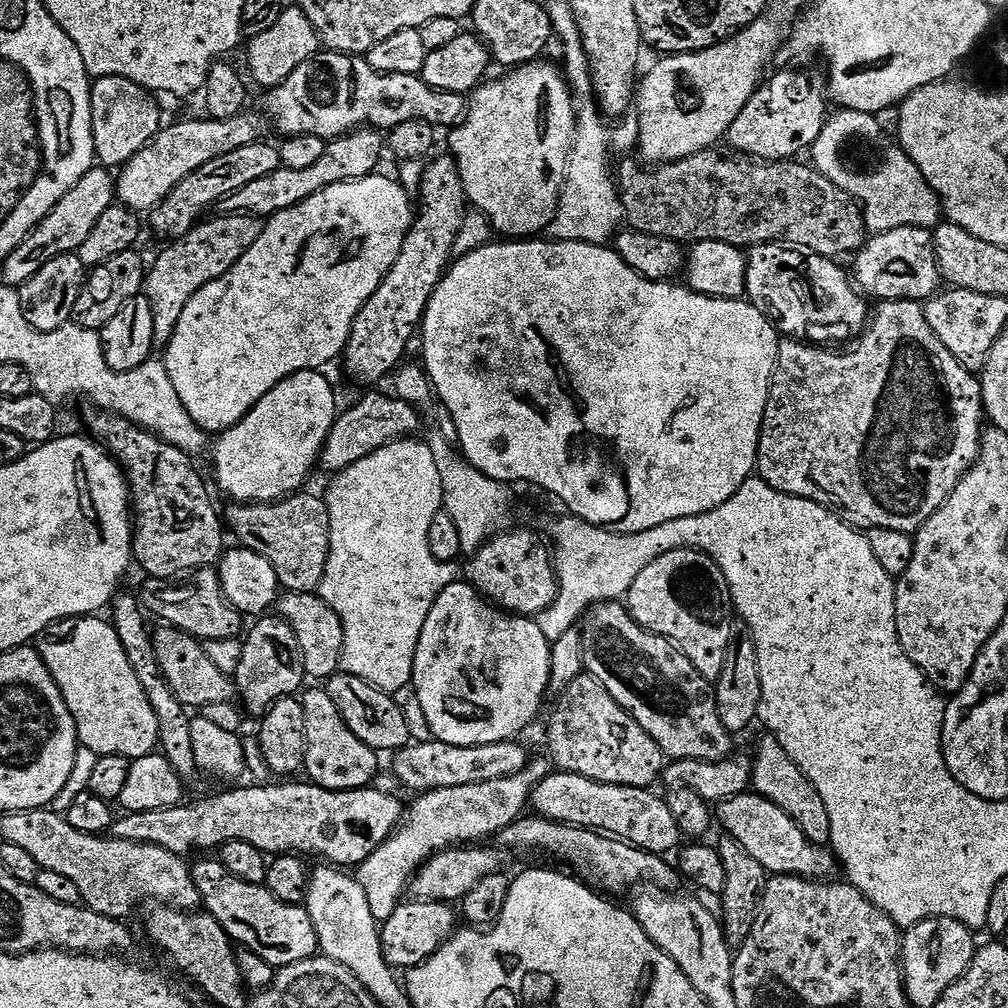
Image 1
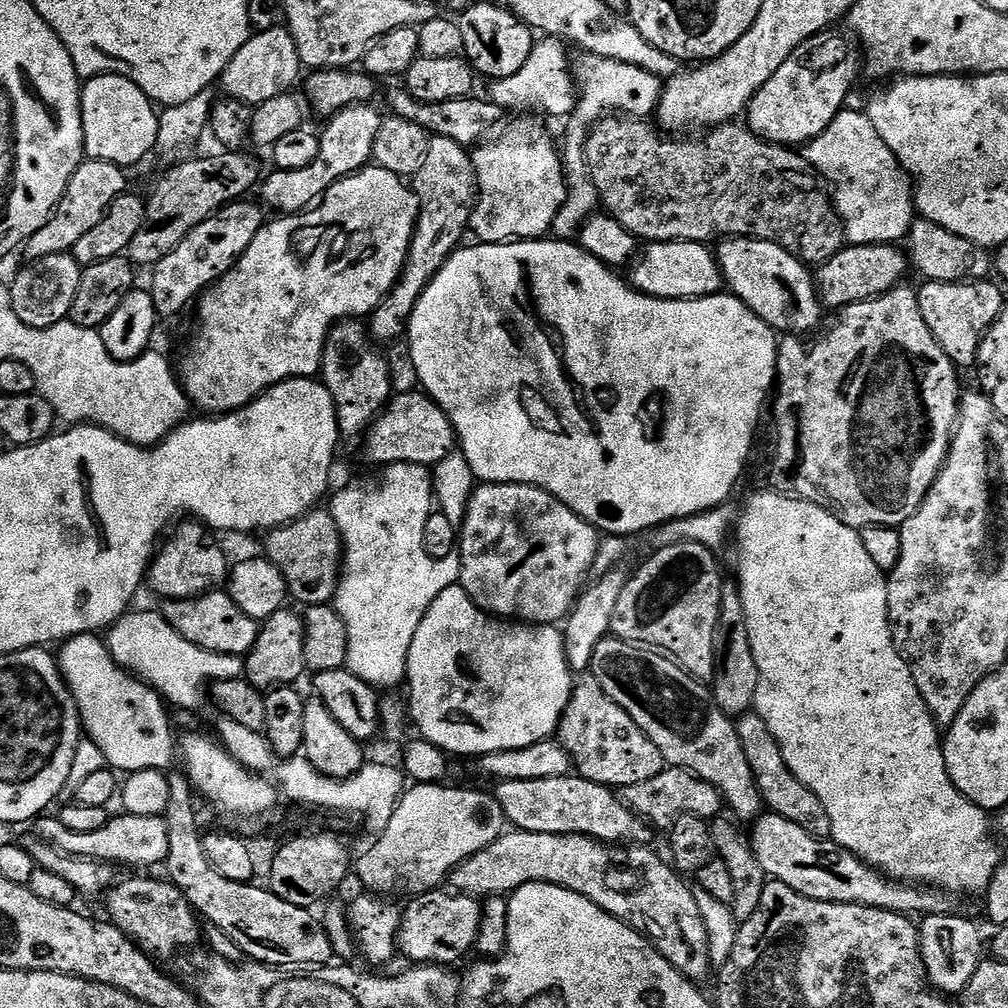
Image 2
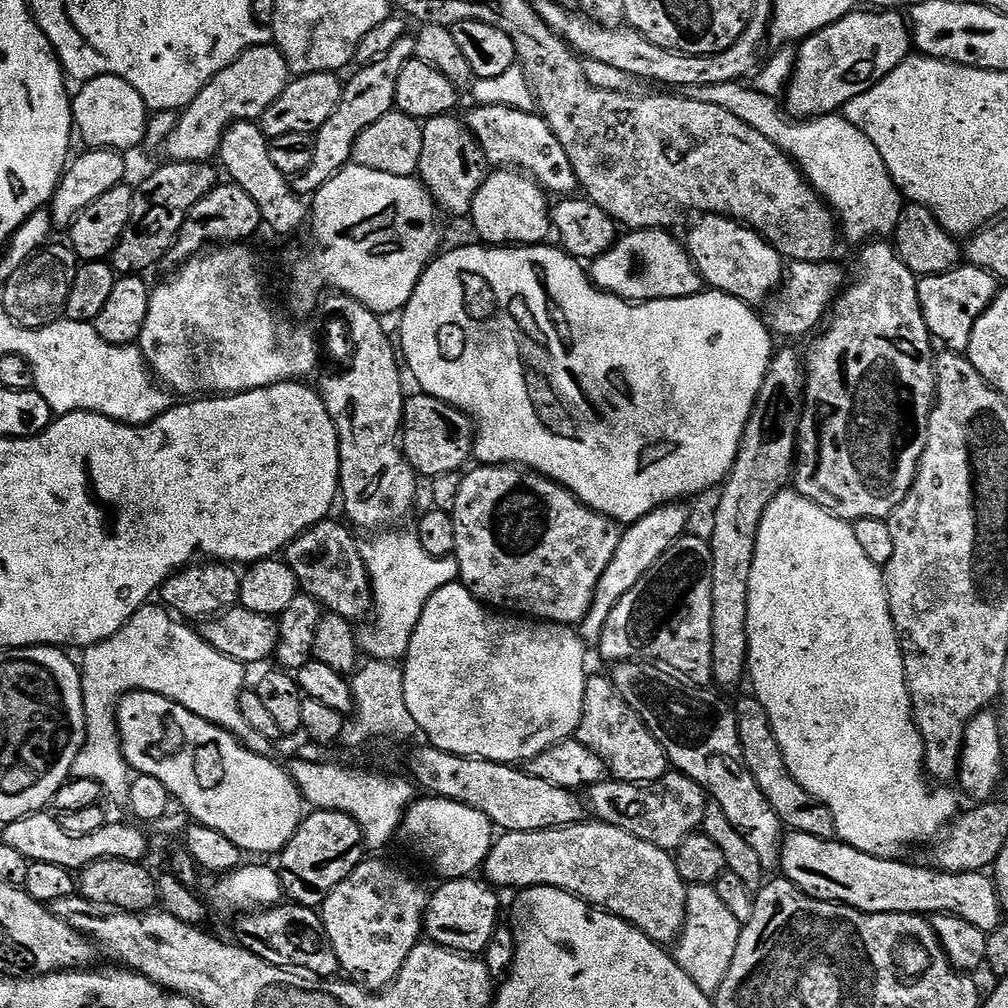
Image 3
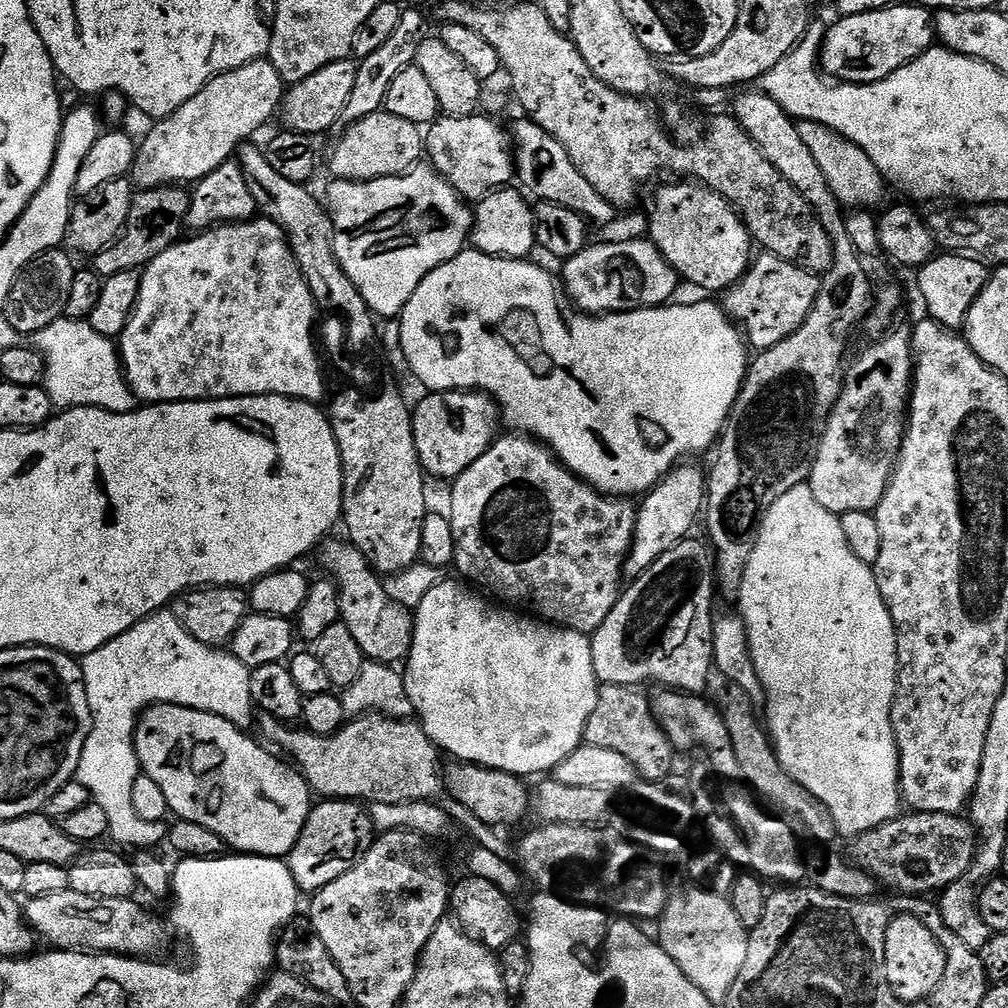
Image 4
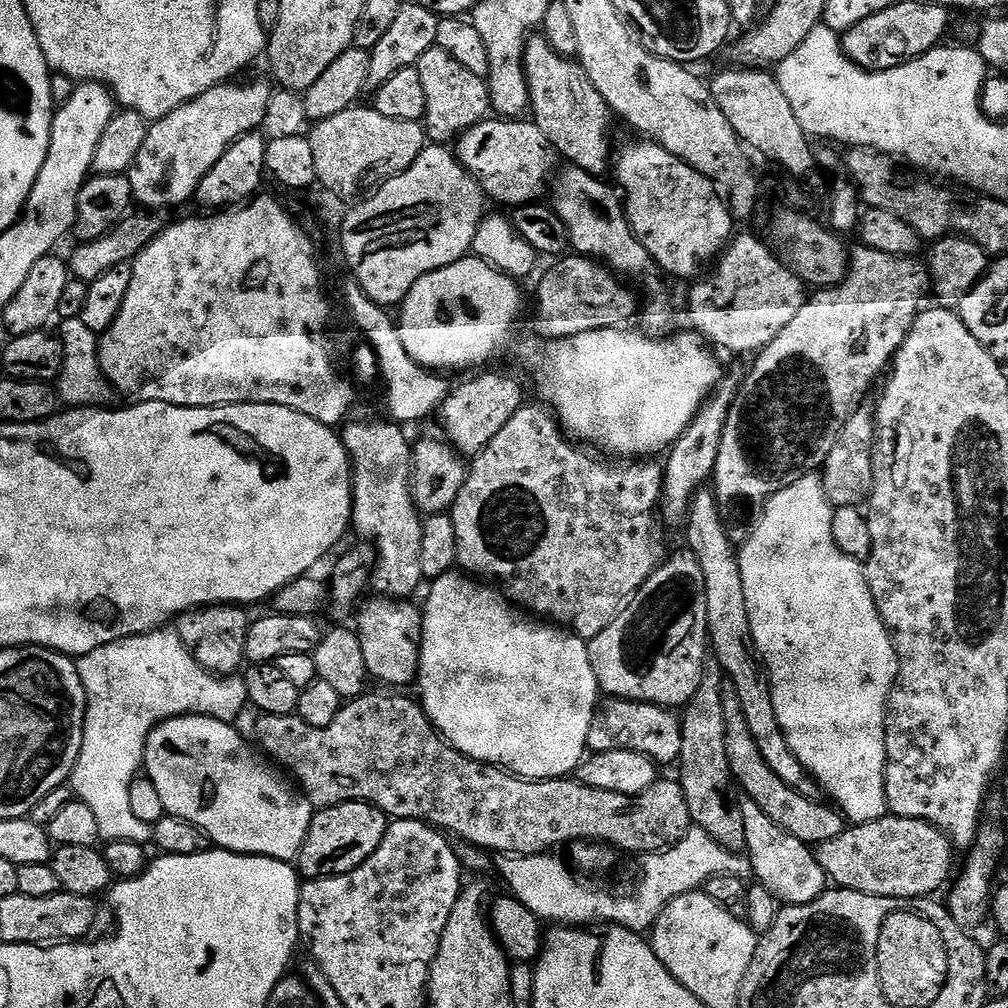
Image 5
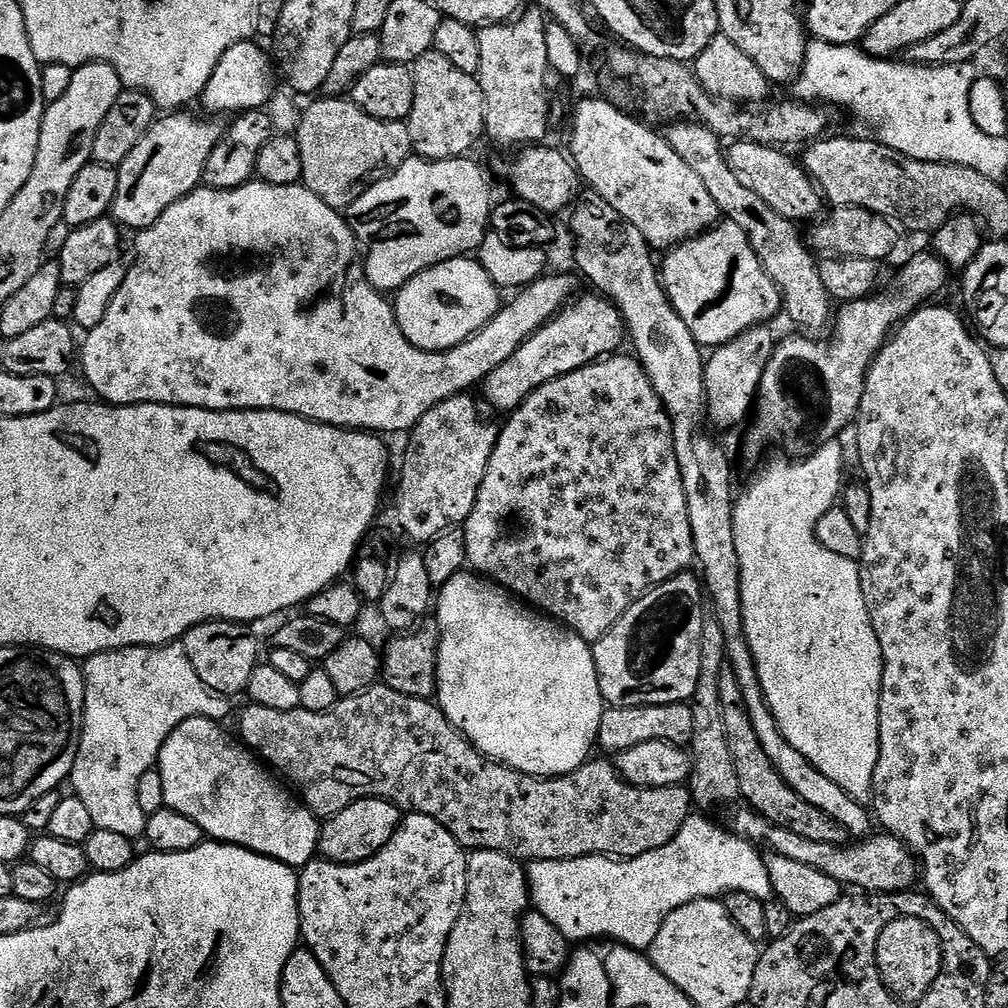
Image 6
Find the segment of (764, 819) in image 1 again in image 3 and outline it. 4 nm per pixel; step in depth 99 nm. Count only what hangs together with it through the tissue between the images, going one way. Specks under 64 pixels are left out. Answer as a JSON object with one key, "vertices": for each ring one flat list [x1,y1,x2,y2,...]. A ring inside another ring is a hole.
{"vertices":[[789,831,780,845,779,871,783,879,797,884,805,896,845,904,866,914,957,916,986,934,1005,923,1006,909,1000,905,998,890,987,871,942,872,935,866,923,868,902,861,871,856,839,839,823,840,814,838,814,834]]}

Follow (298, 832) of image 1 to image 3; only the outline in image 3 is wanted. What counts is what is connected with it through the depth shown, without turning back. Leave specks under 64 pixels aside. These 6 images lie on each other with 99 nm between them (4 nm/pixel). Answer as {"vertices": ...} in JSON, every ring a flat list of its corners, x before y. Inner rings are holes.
{"vertices":[[47,811,36,812,33,816,24,816,3,825,2,842,26,854,29,862,50,862,53,866,66,866,73,870,83,870,99,860,134,860,143,861,149,855,148,836,135,823,115,824,109,822,102,830,94,830,94,834,66,834,62,830,59,819,55,815,48,816]]}

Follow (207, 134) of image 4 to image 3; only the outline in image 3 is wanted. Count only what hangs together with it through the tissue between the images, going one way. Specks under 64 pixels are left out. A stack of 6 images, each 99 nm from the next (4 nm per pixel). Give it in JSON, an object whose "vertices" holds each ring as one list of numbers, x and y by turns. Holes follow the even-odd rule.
{"vertices":[[274,43,259,44,250,50,246,50,232,63,226,66,226,70,222,70,211,80,208,85,198,94,198,98,194,98,194,102,190,102,187,108,179,113,180,121,176,124,176,129,168,136,168,156,167,159,172,162,208,162,213,159,220,151,220,143,222,142,222,134,234,122,239,120,259,121,265,110,268,109,278,98,278,94,282,94,282,90,286,90,290,79,290,73,287,66,286,58,279,51]]}

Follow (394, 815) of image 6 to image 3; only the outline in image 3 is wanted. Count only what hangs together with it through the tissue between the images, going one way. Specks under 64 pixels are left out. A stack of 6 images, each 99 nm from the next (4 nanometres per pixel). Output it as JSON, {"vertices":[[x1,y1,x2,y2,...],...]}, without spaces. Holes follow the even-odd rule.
{"vertices":[[309,811,297,832,279,853,281,893,289,903,319,909,330,893,366,859,364,835,350,814]]}

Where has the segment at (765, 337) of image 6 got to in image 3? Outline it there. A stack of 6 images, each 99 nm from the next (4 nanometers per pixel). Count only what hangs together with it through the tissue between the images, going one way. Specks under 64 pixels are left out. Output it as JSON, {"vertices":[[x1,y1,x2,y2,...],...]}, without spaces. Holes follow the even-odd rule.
{"vertices":[[680,502,664,504,621,531,618,550,614,550,614,558,610,558,610,566,606,566,605,573,598,580,586,618,578,625,580,638,585,645,599,645,602,630,606,630,606,618,610,618,614,606,618,606,618,602,626,598,626,594,630,594,634,586,638,586,642,574,646,574,646,570,650,570,650,566,654,566,654,562,658,562,658,558,662,558,662,554,666,554,666,550,670,550,670,546,674,546,674,542,678,542,681,536,689,531,688,512,684,507,685,505]]}

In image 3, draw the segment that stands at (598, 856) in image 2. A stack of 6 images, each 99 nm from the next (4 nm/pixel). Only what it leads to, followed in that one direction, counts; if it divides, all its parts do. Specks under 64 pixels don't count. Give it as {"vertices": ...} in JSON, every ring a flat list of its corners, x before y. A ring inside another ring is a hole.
{"vertices":[[585,822,537,832,504,832,489,850,482,872,487,883,500,890,557,888,569,892,594,908,621,916,661,946,675,945,686,922,689,885,678,874,673,853,619,826]]}

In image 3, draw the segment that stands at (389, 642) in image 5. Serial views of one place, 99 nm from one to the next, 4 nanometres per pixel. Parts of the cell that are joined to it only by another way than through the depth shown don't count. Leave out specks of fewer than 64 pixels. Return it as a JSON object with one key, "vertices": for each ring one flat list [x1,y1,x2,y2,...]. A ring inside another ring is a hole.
{"vertices":[[325,518,308,528,284,549,283,559,294,570,300,592,313,596,331,615,341,616,353,622,367,621,373,611,372,583,360,553,361,541,356,541,353,529,347,523]]}

